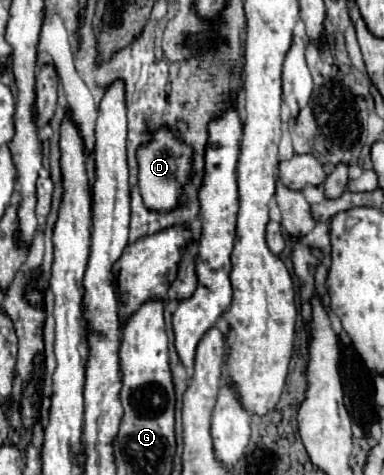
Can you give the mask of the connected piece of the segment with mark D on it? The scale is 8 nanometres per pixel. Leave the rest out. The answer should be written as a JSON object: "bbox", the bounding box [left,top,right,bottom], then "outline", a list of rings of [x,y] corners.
{"bbox":[137,127,191,211],"outline":[[[161,127],[153,135],[151,143],[147,143],[137,151],[137,161],[139,161],[139,189],[145,205],[155,211],[173,209],[181,195],[181,187],[189,181],[191,147],[187,147],[171,129]]]}

